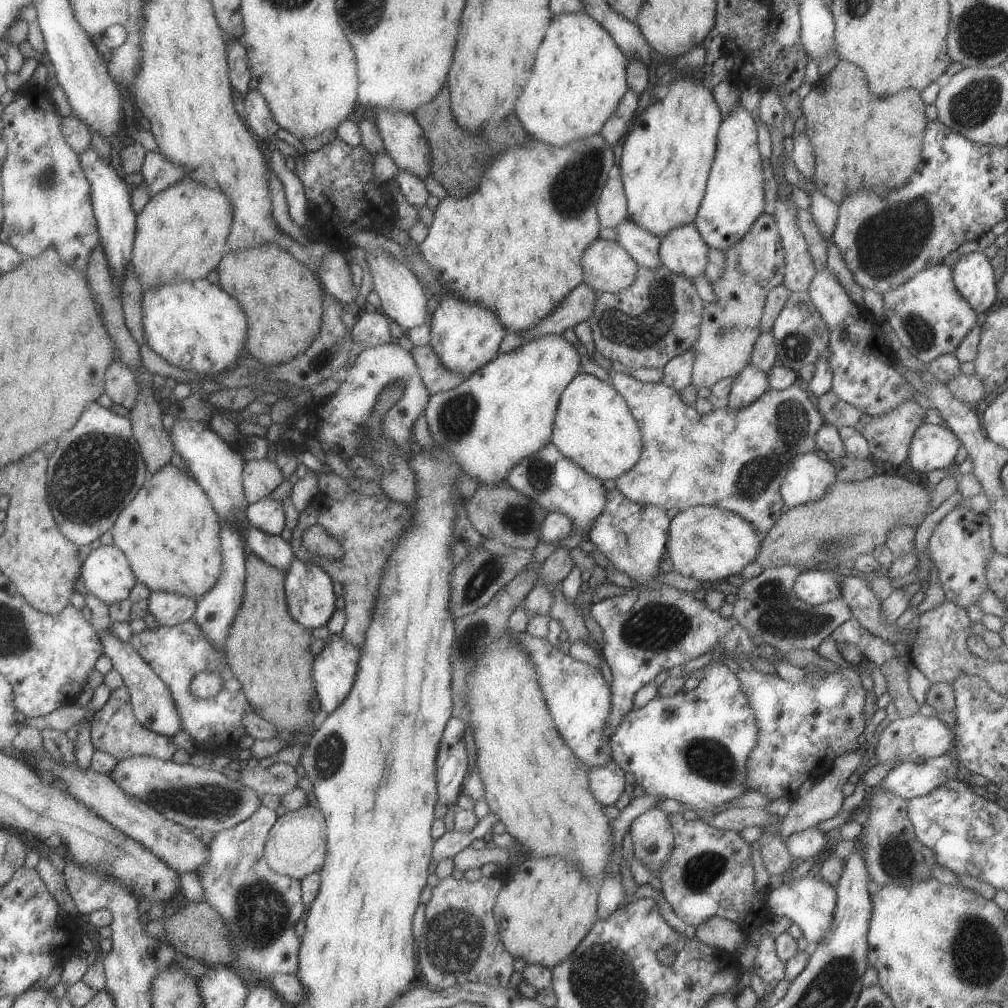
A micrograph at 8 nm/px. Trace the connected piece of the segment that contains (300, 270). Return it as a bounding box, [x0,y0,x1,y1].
[215,244,324,367]

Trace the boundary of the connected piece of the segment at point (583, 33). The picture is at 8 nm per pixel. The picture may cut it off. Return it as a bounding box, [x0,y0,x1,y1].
[515,12,628,147]

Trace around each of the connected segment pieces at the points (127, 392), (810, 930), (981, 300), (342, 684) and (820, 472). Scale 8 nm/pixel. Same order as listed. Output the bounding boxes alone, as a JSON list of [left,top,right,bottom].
[[104,359,139,410],[766,874,836,944],[951,252,996,317],[311,635,361,716],[779,452,835,506]]

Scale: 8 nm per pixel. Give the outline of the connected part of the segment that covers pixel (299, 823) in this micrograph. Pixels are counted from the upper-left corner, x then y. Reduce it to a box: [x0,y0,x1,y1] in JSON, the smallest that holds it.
[263,805,326,880]

